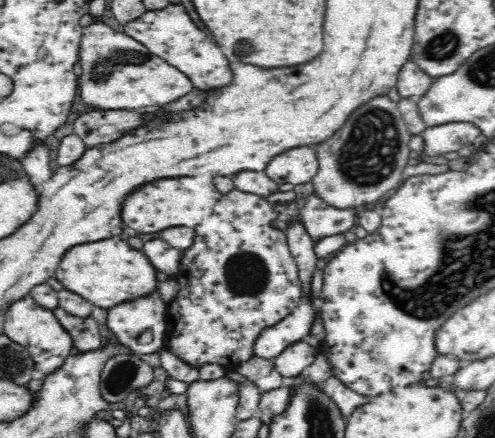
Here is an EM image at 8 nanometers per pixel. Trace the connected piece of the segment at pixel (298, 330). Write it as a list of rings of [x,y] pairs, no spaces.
[[[303,294],[302,302],[289,317],[259,334],[254,343],[254,354],[265,359],[275,358],[290,345],[307,338],[314,320],[314,307]]]

